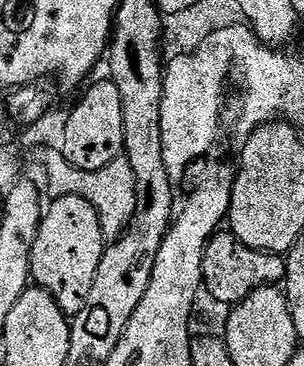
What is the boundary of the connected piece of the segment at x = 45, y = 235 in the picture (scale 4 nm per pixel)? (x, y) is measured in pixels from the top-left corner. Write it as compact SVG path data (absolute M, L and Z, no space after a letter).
M58 196L52 203L50 208L48 205L44 209L39 234L31 250L31 280L36 287L49 292L66 317L72 318L79 314L79 310L83 310L83 306L87 306L87 297L91 295L91 285L95 282L95 274L99 270L99 262L105 253L107 241L101 229L99 214L95 206L87 202L87 198Z

